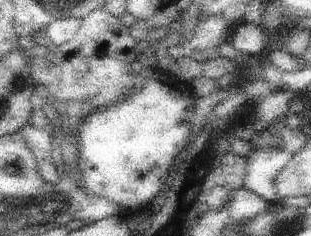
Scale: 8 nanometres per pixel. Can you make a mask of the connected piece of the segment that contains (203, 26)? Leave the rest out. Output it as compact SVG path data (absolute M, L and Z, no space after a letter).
M226 16L199 18L192 39L186 40L182 47L171 46L168 51L174 58L188 57L204 62L218 58L218 49L224 44L232 44L234 34L236 26L232 26Z

